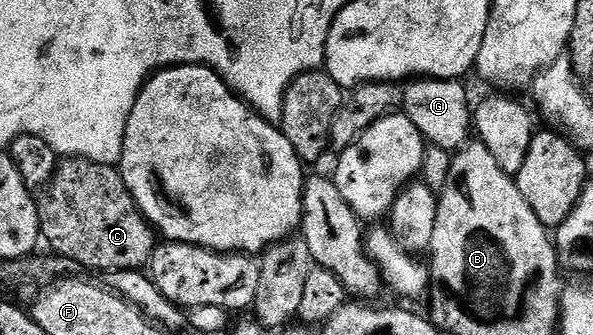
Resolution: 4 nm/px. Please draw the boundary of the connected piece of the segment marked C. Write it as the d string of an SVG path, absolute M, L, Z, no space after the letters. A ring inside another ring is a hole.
M75 157L65 158L57 166L52 180L43 188L42 194L38 199L40 234L43 242L48 242L59 258L73 259L77 268L85 267L88 271L104 271L103 273L135 271L151 260L152 251L158 246L157 232L138 209L134 197L130 197L126 181L122 181L119 170L113 164L95 163Z

